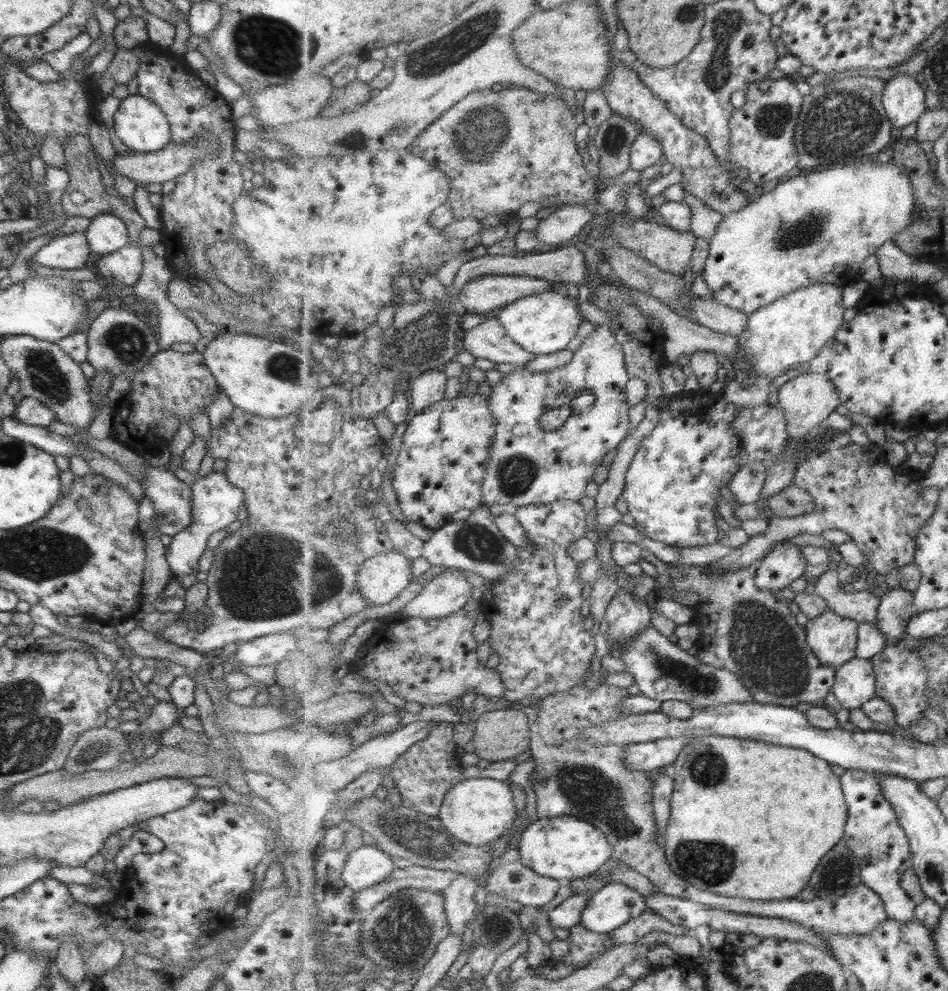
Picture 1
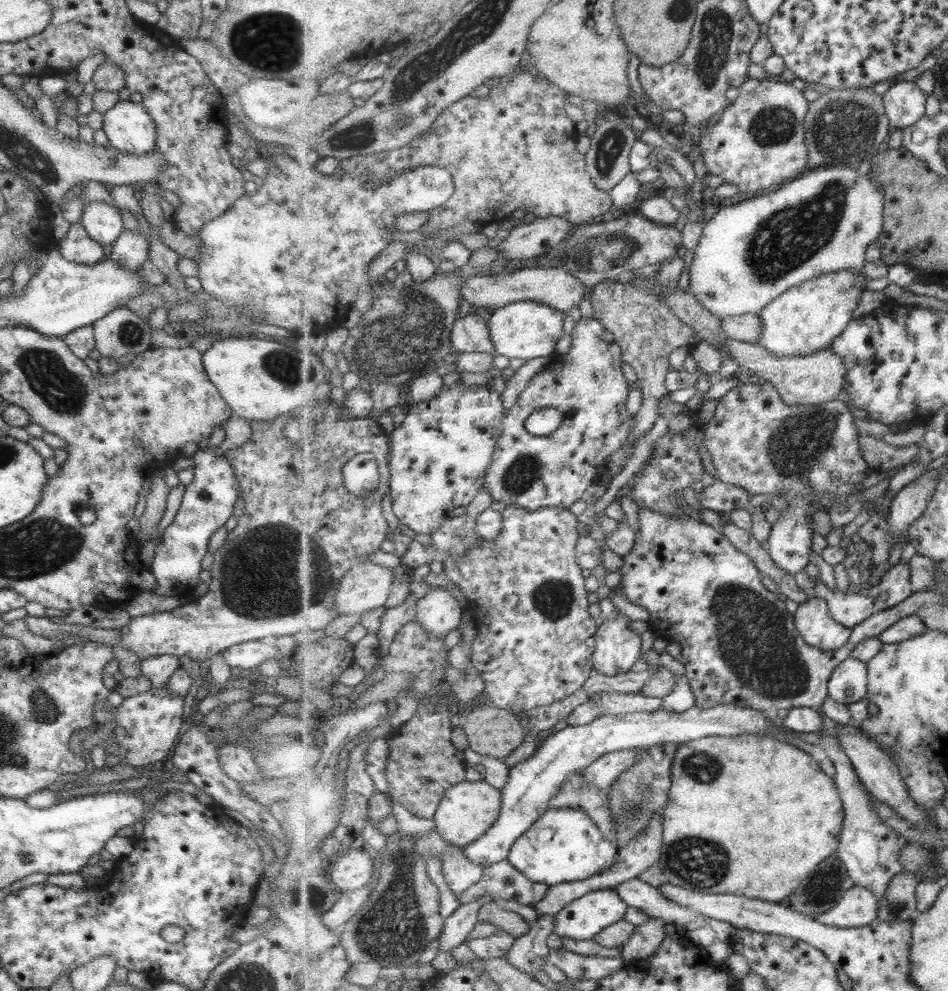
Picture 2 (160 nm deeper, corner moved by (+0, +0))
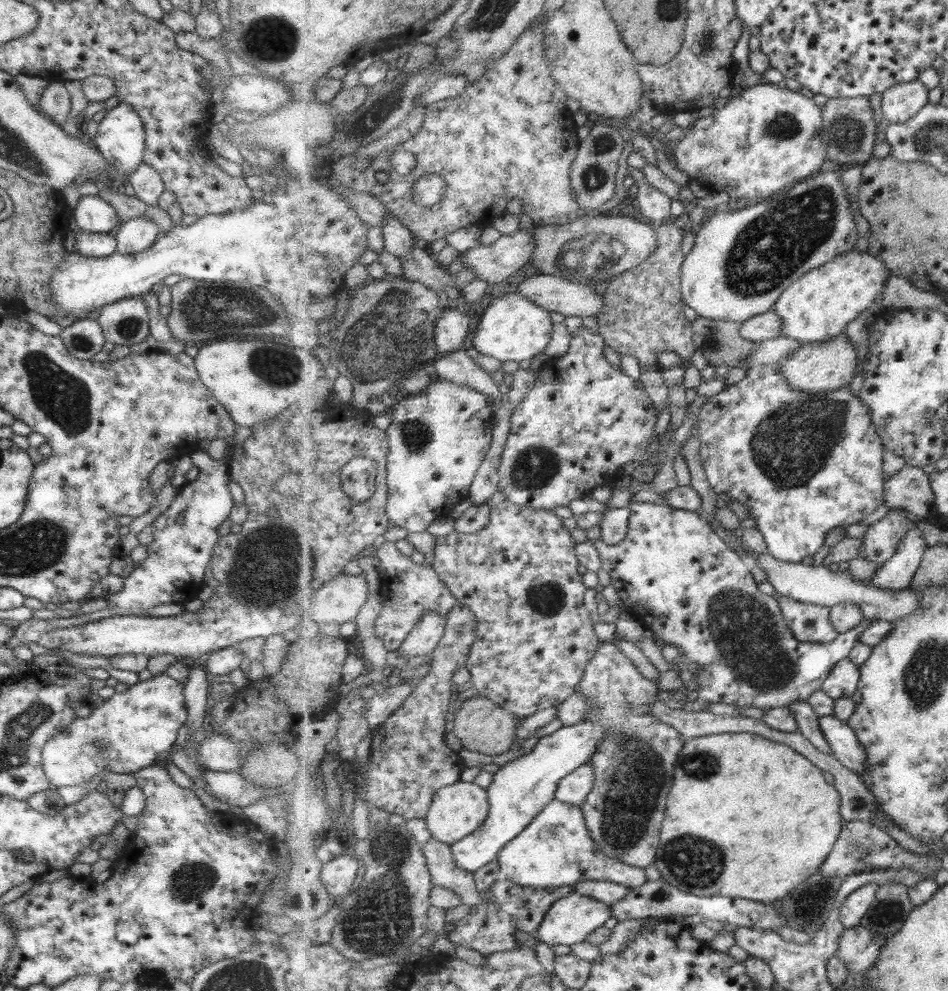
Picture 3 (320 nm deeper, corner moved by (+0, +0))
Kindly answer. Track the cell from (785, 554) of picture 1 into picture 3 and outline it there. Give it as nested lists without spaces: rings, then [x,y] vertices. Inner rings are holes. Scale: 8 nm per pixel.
[[[767,363],[755,365],[747,370],[747,376],[738,383],[725,386],[723,390],[710,398],[710,401],[702,407],[697,417],[698,433],[701,440],[701,456],[703,468],[711,486],[722,498],[731,498],[748,506],[749,517],[757,524],[757,529],[763,533],[768,552],[777,560],[788,563],[803,562],[809,556],[815,556],[821,546],[826,545],[826,537],[835,528],[845,529],[851,524],[859,523],[869,514],[873,514],[879,506],[884,504],[884,487],[886,486],[883,472],[884,443],[879,437],[877,426],[871,420],[871,410],[855,397],[849,386],[837,389],[833,392],[797,392],[780,371],[779,363]]]

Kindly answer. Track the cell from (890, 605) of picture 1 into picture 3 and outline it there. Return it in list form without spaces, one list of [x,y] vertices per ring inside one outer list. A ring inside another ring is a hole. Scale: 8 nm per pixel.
[[[912,524],[911,530],[899,544],[898,551],[882,566],[875,575],[864,583],[873,583],[883,590],[898,591],[912,586],[917,570],[921,566],[927,544],[919,528]]]

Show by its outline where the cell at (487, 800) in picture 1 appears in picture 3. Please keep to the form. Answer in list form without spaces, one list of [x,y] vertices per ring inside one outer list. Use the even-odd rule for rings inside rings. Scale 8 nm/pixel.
[[[459,781],[438,790],[425,822],[431,836],[452,845],[479,830],[485,824],[489,812],[490,795],[487,788],[481,788],[479,784]]]

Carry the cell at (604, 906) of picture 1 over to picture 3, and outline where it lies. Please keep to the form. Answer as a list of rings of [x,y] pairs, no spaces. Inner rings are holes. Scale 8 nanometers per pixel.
[[[578,893],[569,894],[569,896],[561,898],[561,900],[553,905],[546,919],[538,928],[536,936],[539,941],[547,944],[549,947],[553,945],[565,945],[569,947],[572,944],[585,941],[599,927],[602,927],[609,918],[613,917],[614,914],[611,913],[611,905],[595,900],[593,896],[585,896]]]

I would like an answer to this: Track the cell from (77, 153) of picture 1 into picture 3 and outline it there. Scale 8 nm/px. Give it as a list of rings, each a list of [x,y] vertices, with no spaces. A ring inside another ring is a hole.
[[[62,82],[48,83],[38,102],[39,111],[59,128],[70,113],[70,96]]]

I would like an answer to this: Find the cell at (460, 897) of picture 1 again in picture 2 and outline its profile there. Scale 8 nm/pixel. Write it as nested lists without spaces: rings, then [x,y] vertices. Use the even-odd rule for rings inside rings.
[[[451,845],[442,856],[442,873],[449,889],[457,897],[465,894],[481,881],[485,868],[471,862],[456,845]]]

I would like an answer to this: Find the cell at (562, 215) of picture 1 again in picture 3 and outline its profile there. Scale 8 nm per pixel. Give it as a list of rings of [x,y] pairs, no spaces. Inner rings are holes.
[[[535,226],[533,229],[518,229],[512,234],[503,234],[497,242],[489,246],[480,244],[475,248],[470,248],[462,253],[462,262],[466,268],[470,268],[477,278],[489,284],[502,285],[511,274],[515,274],[517,270],[521,270],[525,264],[530,262],[536,247],[534,230]]]

